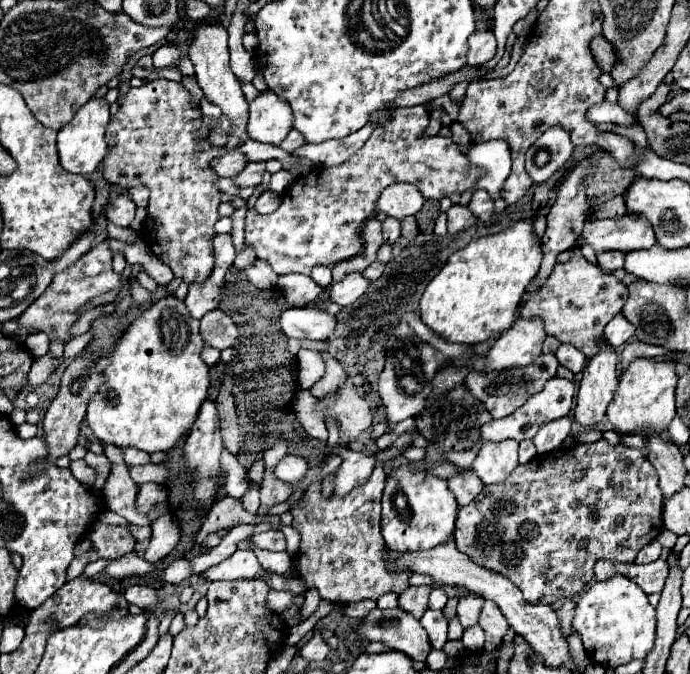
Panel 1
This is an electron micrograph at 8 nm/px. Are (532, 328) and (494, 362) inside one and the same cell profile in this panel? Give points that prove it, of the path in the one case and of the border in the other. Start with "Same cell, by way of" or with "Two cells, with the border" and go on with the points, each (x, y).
Same cell, by way of (523, 342)

